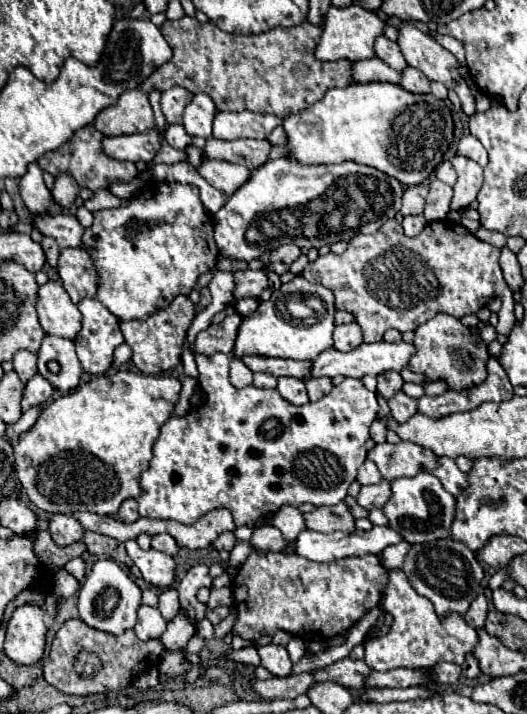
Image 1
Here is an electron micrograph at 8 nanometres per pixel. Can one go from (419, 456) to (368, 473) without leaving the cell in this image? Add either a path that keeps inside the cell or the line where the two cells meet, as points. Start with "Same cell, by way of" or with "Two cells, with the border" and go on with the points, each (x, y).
Two cells, with the border (368, 458), (371, 459), (371, 461), (375, 462), (375, 465), (377, 465), (379, 471), (381, 472), (381, 475), (383, 476), (383, 479)

